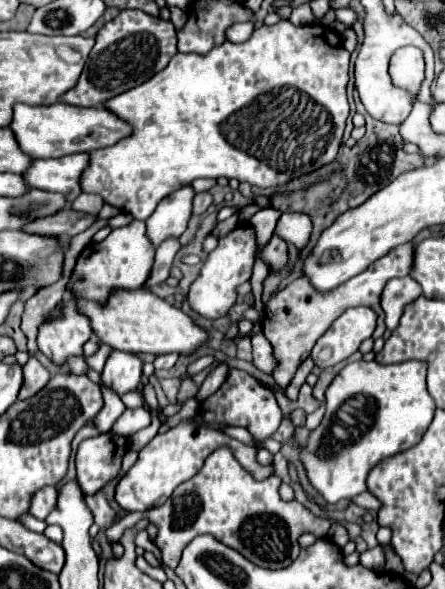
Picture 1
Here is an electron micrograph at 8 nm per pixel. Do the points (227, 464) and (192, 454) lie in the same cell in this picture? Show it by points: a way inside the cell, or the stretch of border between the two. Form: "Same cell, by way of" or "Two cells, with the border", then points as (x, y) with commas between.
Two cells, with the border (186, 481), (195, 476), (208, 459), (208, 456), (222, 446), (230, 448), (236, 460), (253, 476)

